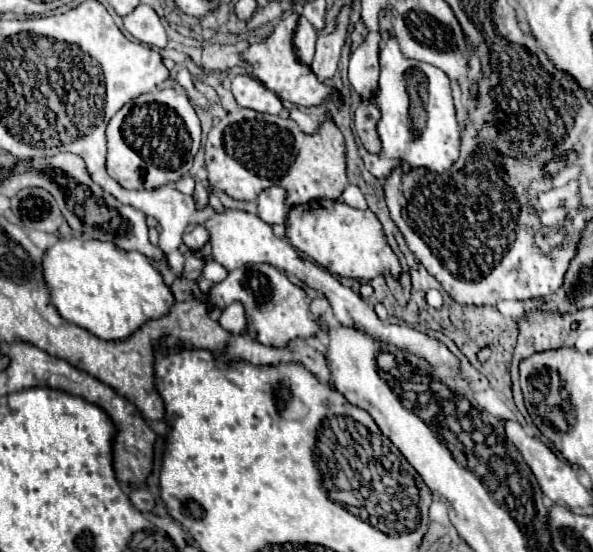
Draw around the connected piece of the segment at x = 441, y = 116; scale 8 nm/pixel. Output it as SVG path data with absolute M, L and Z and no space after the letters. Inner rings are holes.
M393 31L387 39L379 43L379 63L381 63L379 85L371 101L375 99L375 105L381 113L377 121L377 135L381 139L381 151L363 155L367 171L373 173L377 179L389 177L395 167L401 167L405 173L417 167L425 167L433 173L447 171L459 159L459 143L461 143L461 129L455 119L455 105L453 105L453 95L451 95L451 79L441 69L429 63L407 59L401 53L399 41ZM407 85L423 85L427 89L425 97L429 99L427 103L423 103L421 99L423 107L419 105L415 107L413 101L409 105L411 95L407 95Z

